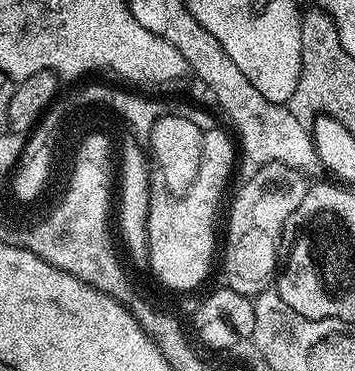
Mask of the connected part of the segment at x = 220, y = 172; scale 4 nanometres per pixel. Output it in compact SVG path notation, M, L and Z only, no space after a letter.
M213 159L211 163L207 163L207 167L199 167L197 169L197 177L193 181L193 185L186 191L185 194L178 197L168 198L168 203L152 202L147 209L147 257L149 260L149 271L152 271L161 282L167 287L172 287L175 291L191 291L194 287L199 287L207 279L207 274L211 271L211 262L216 262L217 259L217 243L215 247L215 214L219 211L219 202L223 199L223 190L226 189L227 183L232 178L232 175L227 172L227 163L237 163L237 159Z

